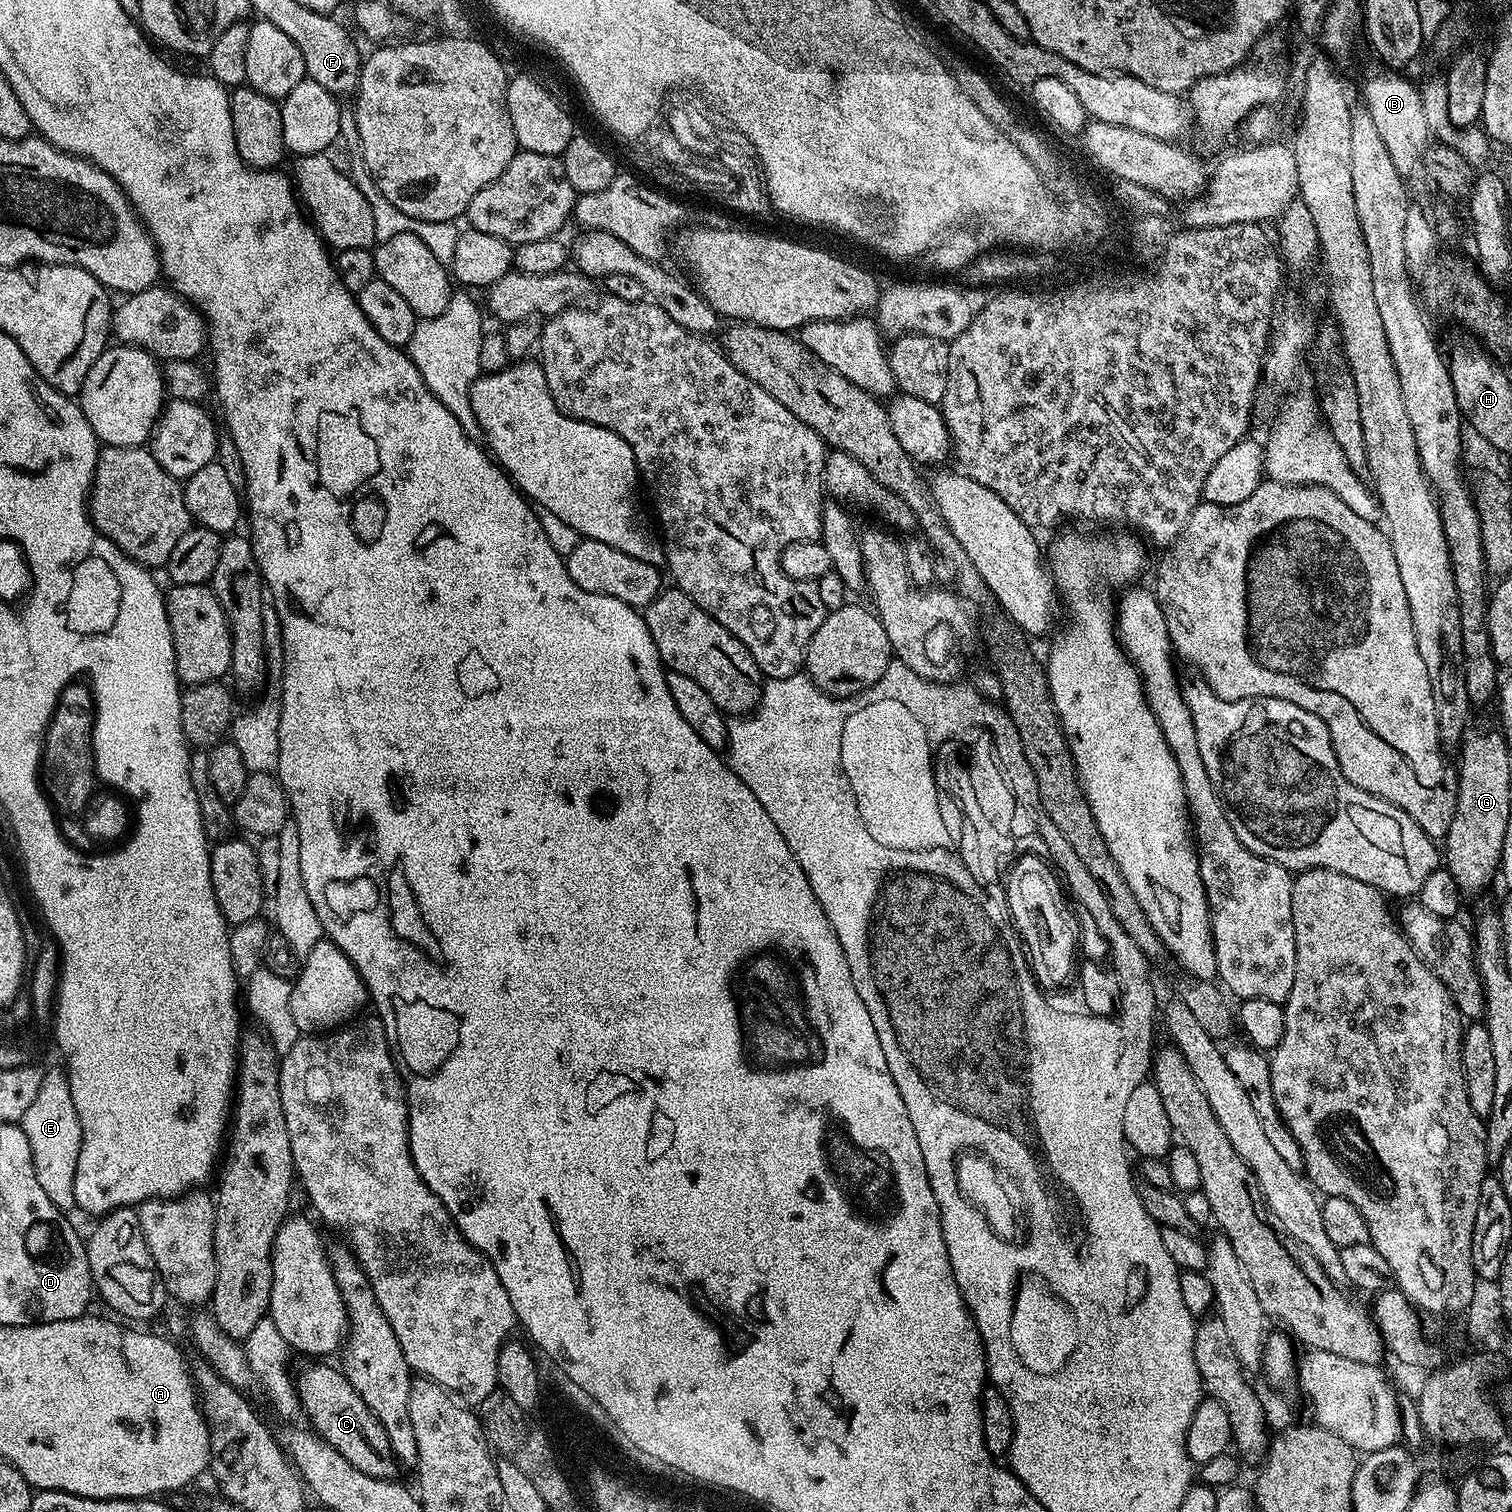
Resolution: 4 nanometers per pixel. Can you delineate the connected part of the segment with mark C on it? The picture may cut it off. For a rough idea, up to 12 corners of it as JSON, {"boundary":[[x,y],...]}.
{"boundary":[[339,1367],[294,1376],[302,1416],[354,1470],[396,1480],[386,1430]]}

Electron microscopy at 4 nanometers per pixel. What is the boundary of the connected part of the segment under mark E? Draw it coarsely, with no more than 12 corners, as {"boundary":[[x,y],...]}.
{"boundary":[[44,1072],[18,1123],[38,1186],[75,1209],[82,1122],[68,1074]]}

